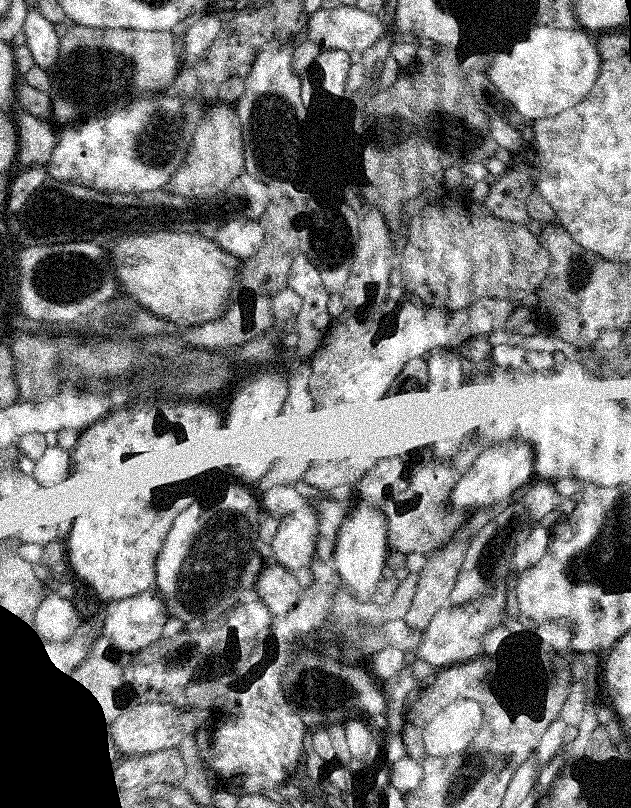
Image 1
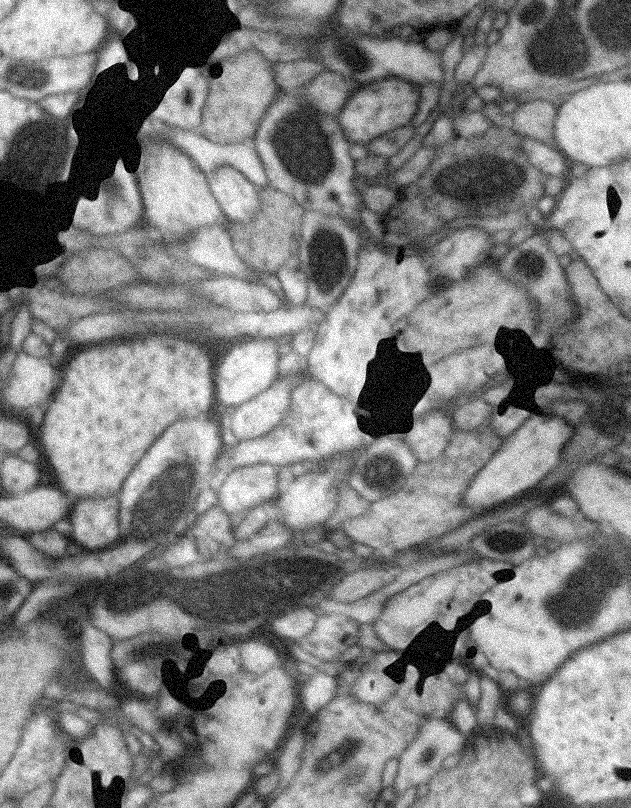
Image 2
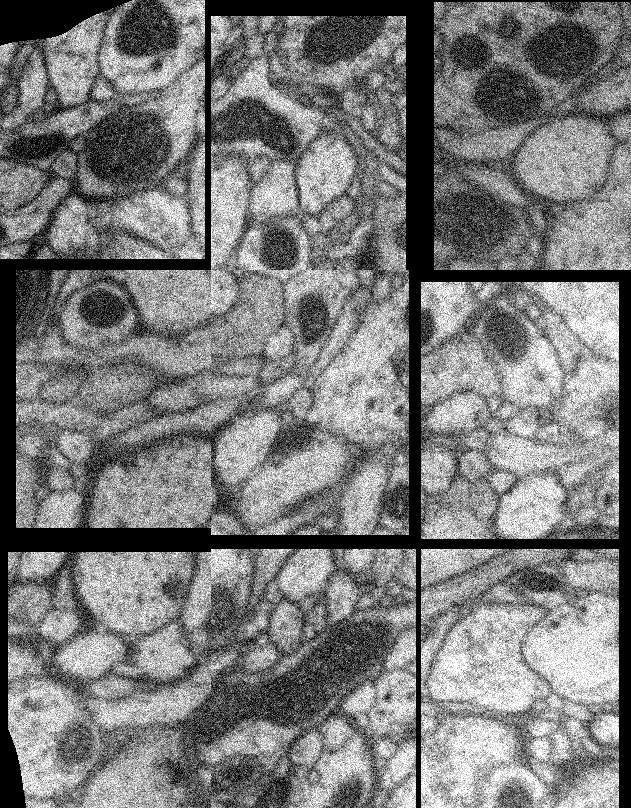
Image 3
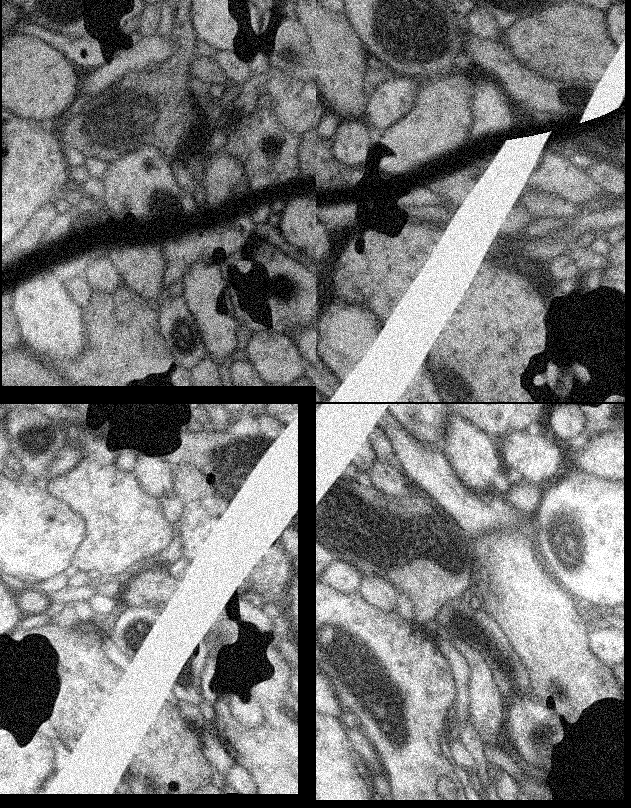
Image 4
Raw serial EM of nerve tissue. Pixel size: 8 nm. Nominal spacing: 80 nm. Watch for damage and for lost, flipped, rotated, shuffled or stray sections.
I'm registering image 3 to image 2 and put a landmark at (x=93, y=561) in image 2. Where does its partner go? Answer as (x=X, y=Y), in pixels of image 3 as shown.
(x=164, y=699)

